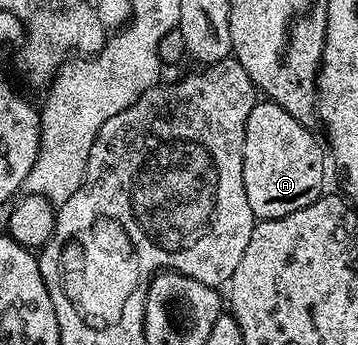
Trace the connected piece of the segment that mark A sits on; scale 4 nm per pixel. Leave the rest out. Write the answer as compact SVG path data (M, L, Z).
M270 101L256 102L255 108L249 113L249 121L245 121L245 141L243 142L243 184L245 185L245 197L249 197L249 209L253 209L256 220L276 219L277 217L285 217L289 213L297 213L297 209L305 209L313 201L317 201L319 196L324 194L323 187L323 155L325 159L325 151L315 140L316 132L310 127L301 125L289 113L285 113L285 109L281 109L281 105Z

